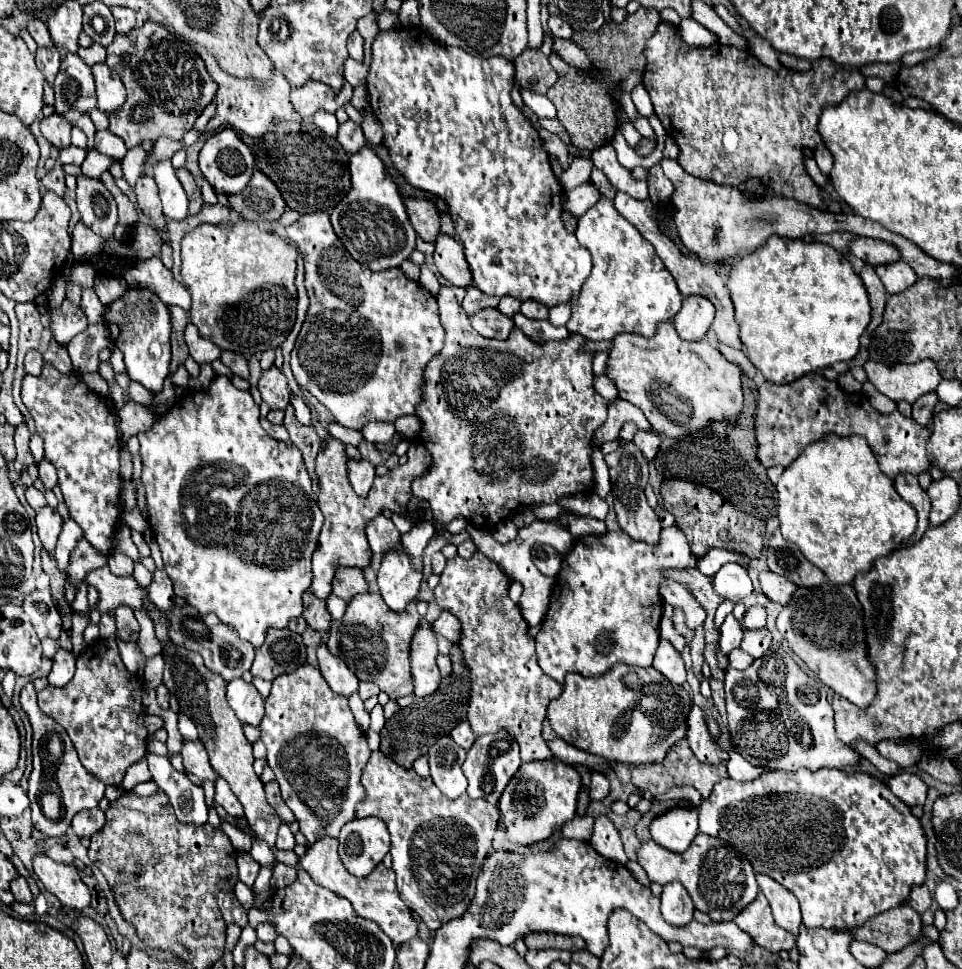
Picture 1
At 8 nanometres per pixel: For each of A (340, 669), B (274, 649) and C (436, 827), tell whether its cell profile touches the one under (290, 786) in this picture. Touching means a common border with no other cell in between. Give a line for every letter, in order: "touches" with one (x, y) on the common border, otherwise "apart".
A: touches (329, 684)
B: touches (288, 672)
C: touches (362, 785)

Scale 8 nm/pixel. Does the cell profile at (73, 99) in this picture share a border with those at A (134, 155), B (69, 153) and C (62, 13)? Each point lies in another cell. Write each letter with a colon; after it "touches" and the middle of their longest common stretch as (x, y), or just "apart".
A: apart
B: apart
C: touches (69, 53)

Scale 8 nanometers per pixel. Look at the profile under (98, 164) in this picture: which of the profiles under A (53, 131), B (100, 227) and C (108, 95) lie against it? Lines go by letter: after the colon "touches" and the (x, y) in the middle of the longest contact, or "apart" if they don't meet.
A: apart
B: touches (90, 176)
C: apart

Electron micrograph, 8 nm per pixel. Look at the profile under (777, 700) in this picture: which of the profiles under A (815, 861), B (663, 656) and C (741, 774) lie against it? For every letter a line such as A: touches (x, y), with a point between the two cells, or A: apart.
A: touches (809, 769)
B: apart
C: touches (749, 761)

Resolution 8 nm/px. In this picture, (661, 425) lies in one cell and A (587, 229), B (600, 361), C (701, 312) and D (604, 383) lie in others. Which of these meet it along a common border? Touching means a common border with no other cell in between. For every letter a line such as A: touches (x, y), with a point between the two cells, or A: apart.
A: touches (640, 334)
B: touches (607, 364)
C: touches (684, 338)
D: touches (614, 384)

